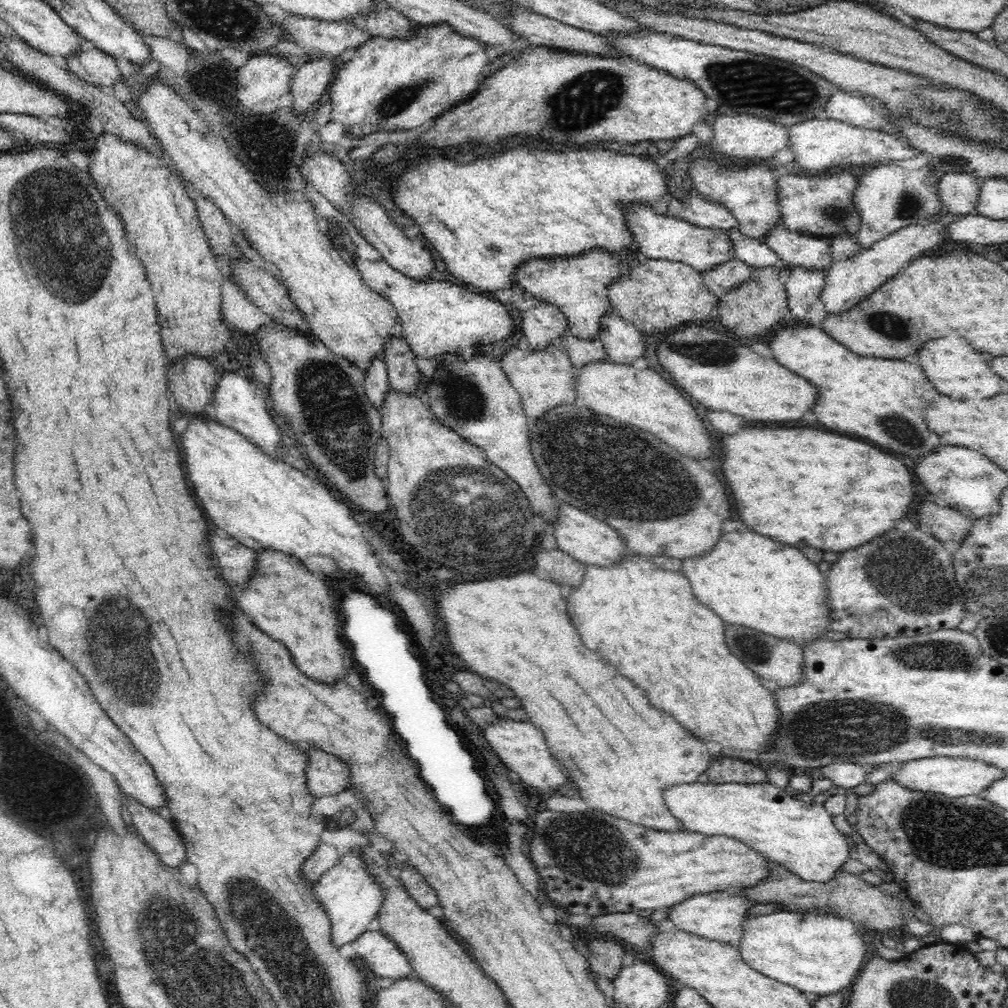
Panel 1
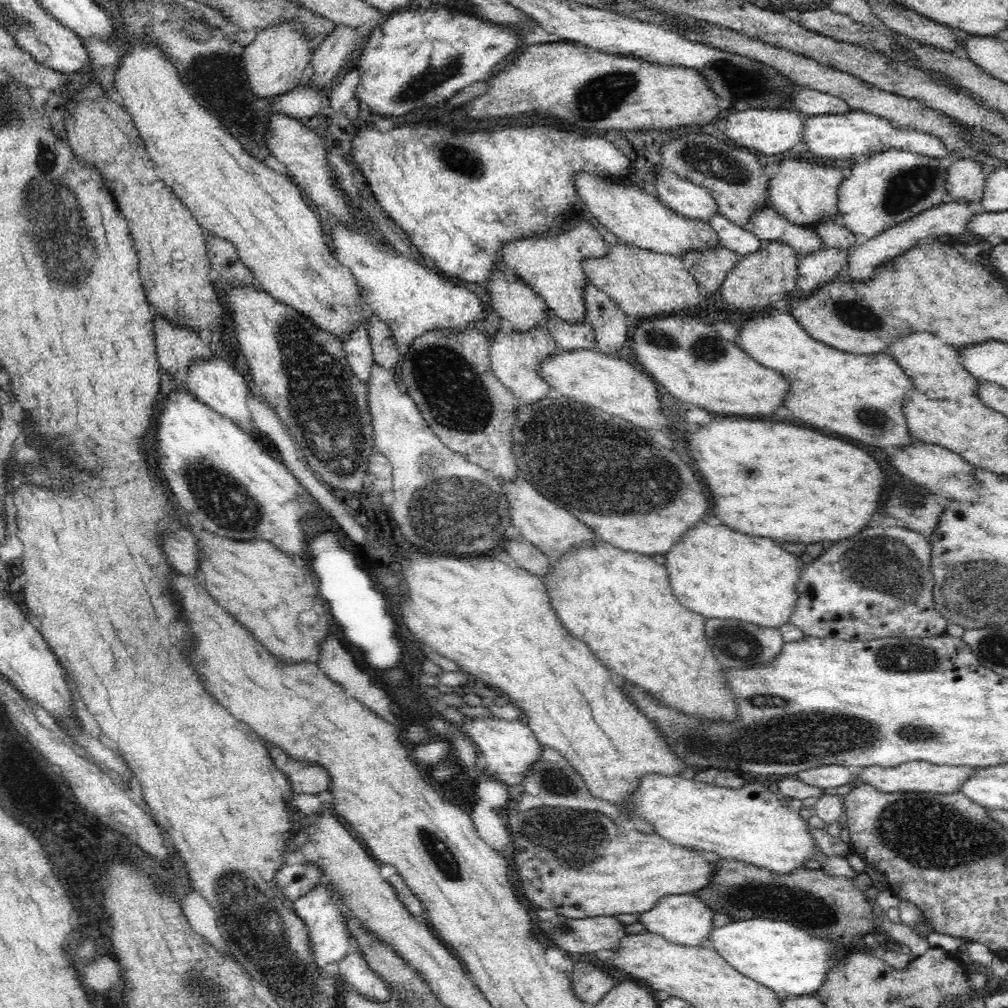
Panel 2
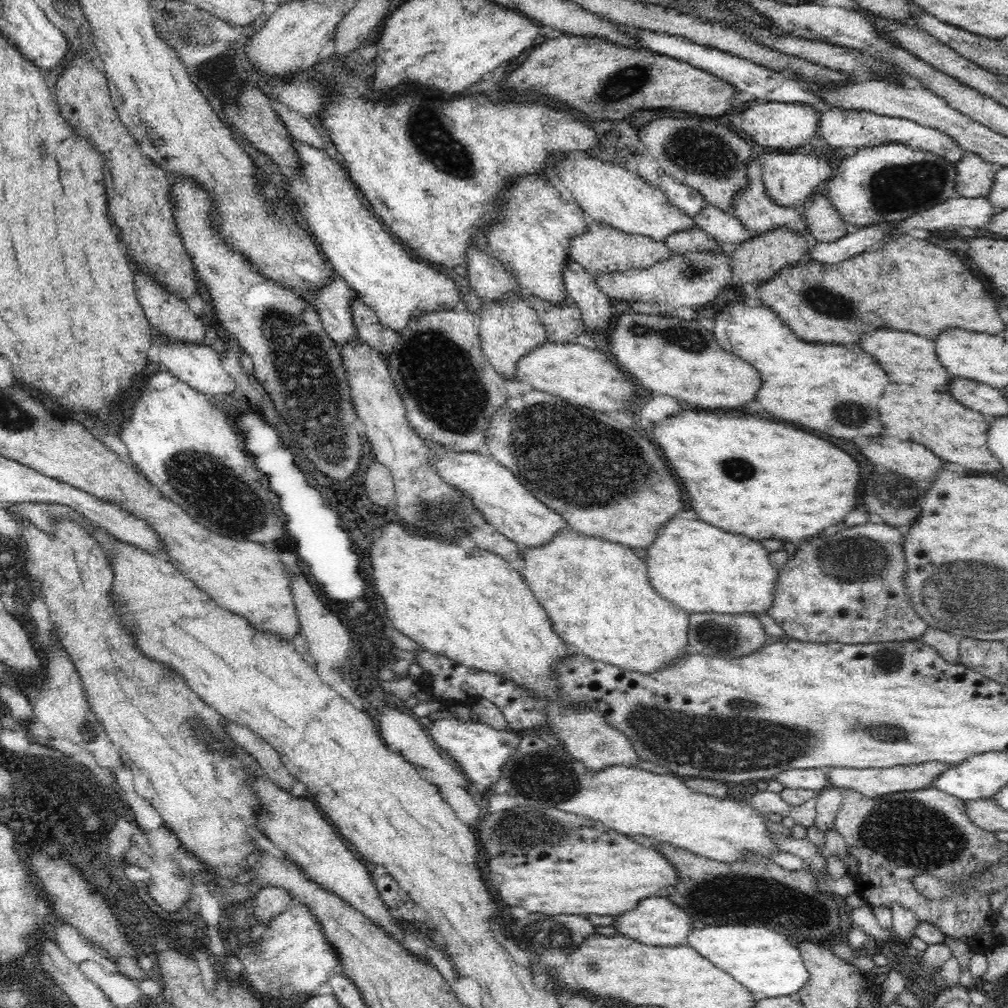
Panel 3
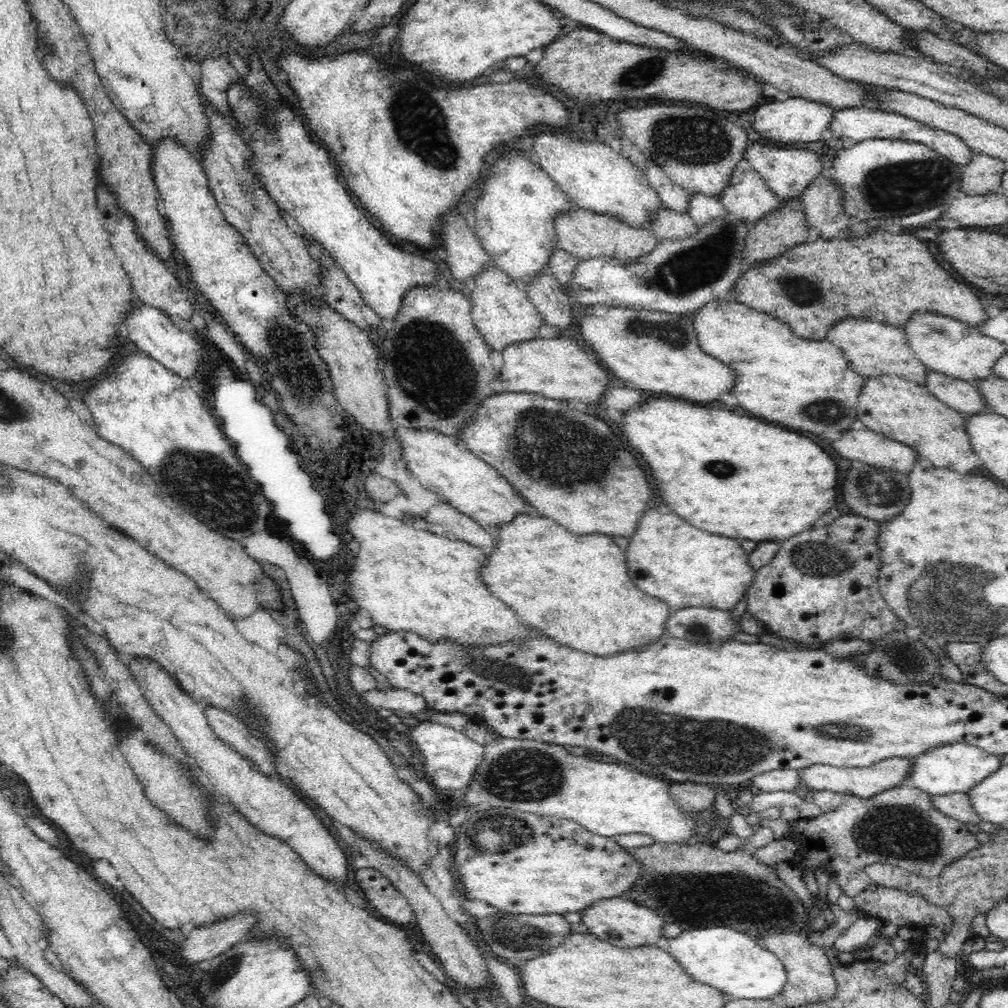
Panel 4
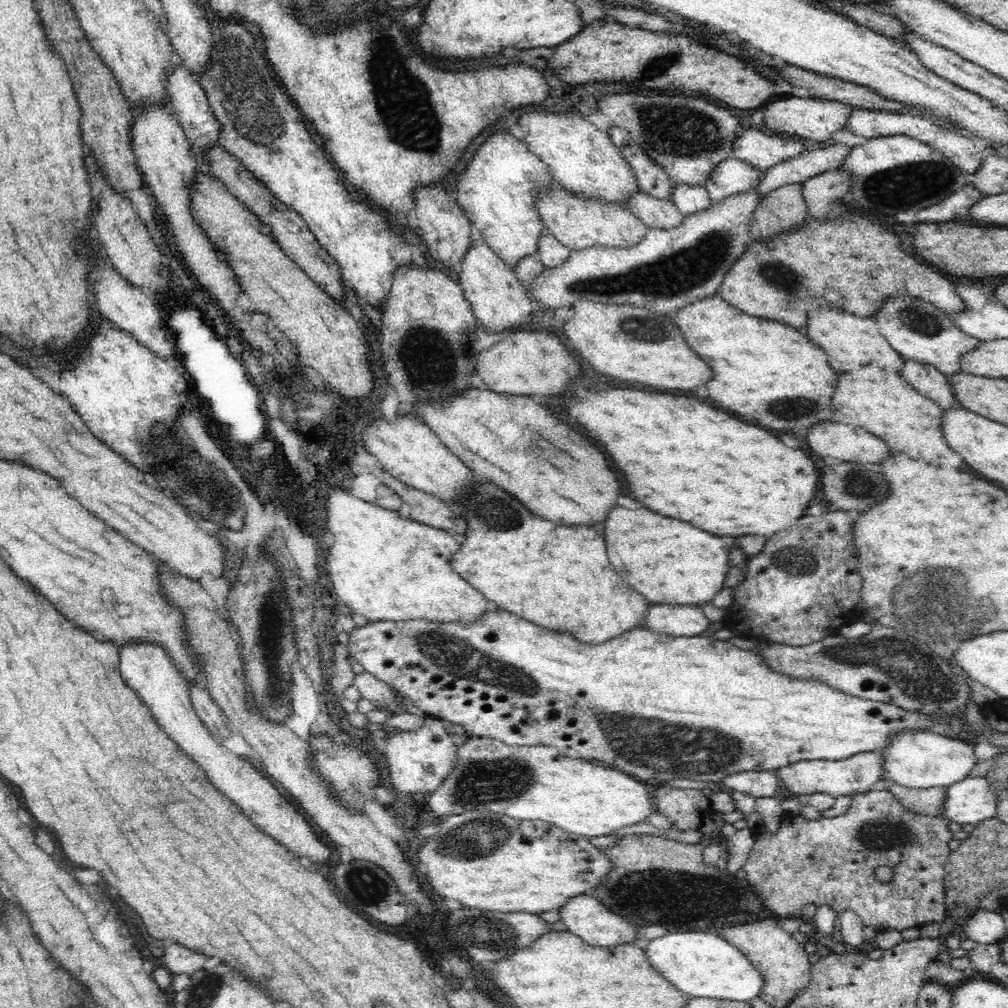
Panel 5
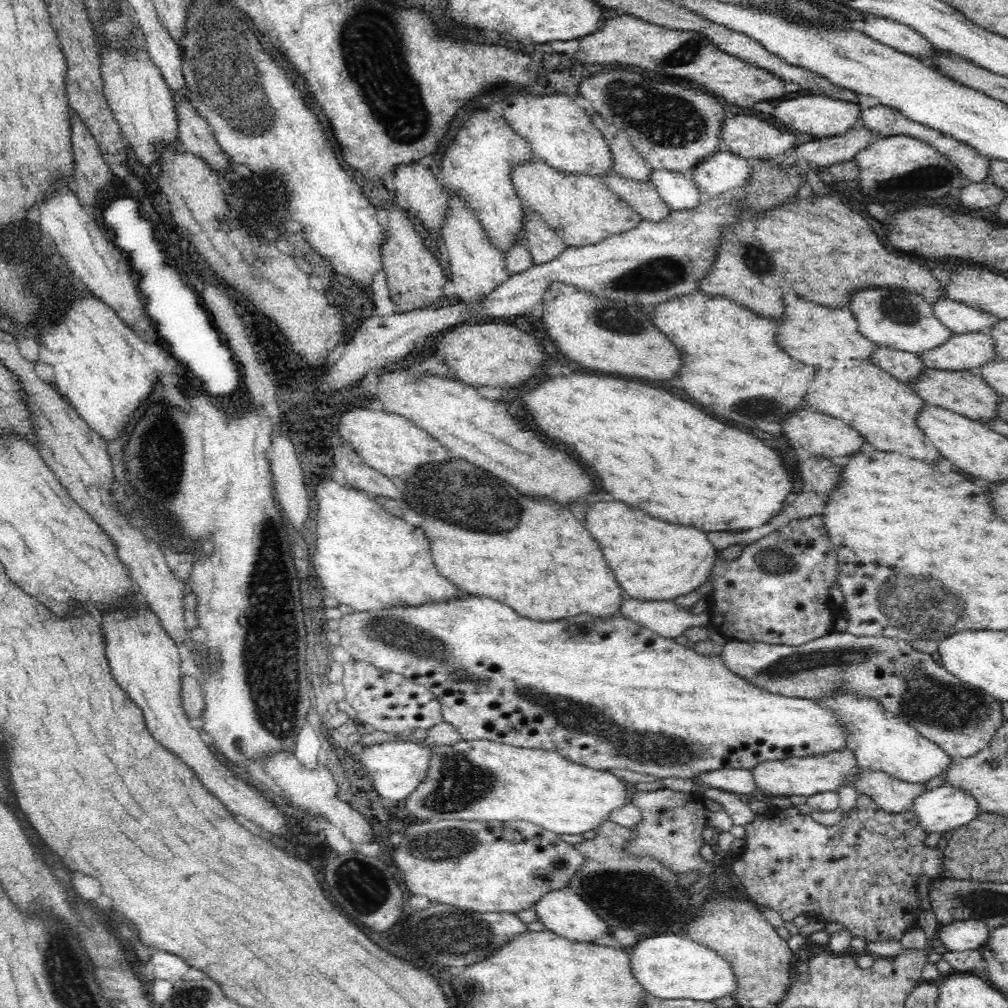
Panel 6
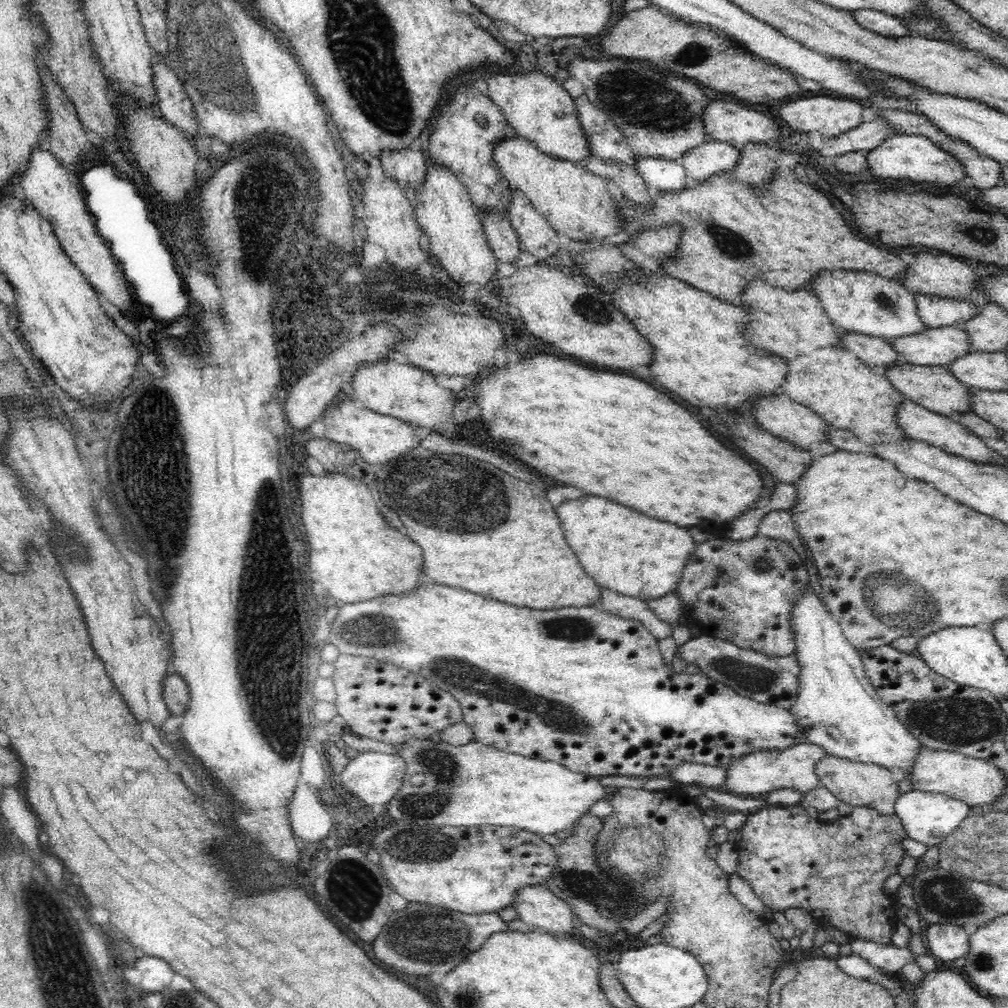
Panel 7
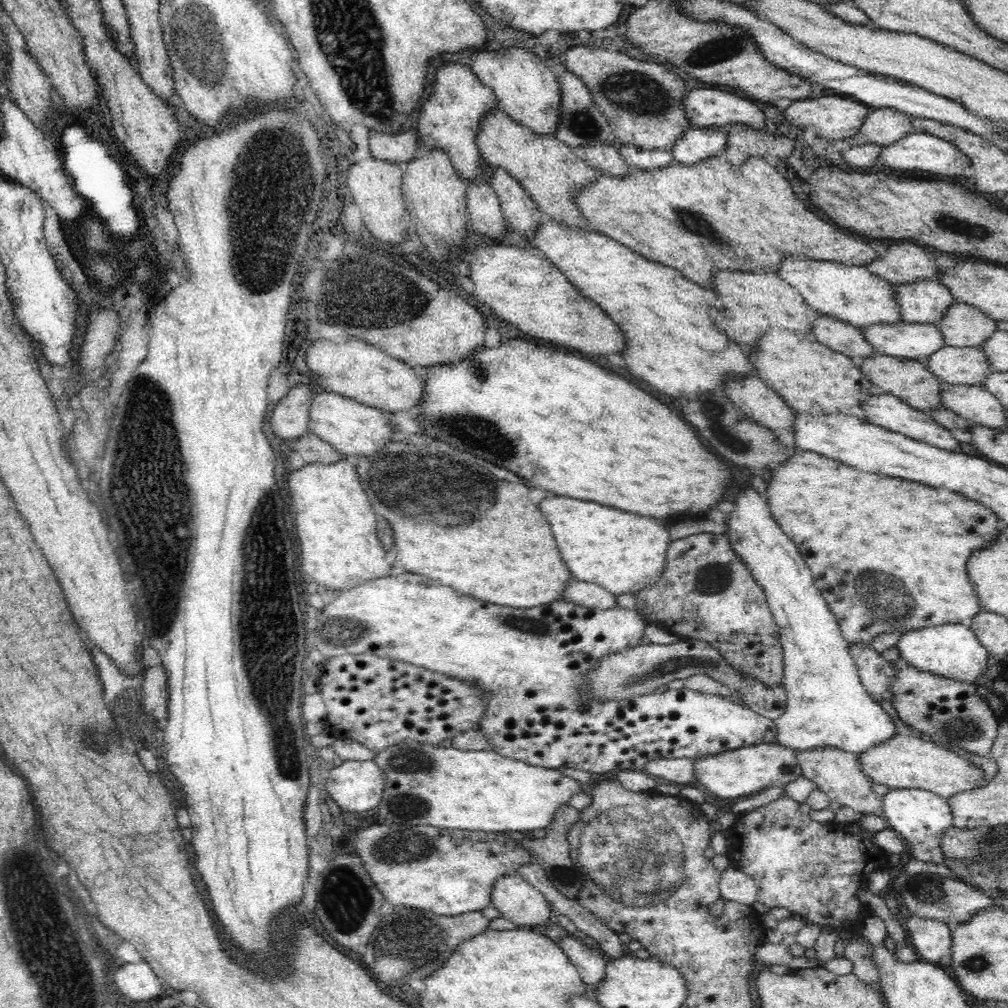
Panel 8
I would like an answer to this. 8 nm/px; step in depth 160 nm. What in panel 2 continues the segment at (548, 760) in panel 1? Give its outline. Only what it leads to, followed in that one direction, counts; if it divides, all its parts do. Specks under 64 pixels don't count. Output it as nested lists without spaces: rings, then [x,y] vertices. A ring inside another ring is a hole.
[[[494,716],[473,717],[460,725],[460,732],[464,732],[476,745],[484,774],[504,783],[512,791],[514,785],[524,782],[524,778],[530,774],[530,768],[534,768],[534,762],[538,762],[542,756],[542,745],[531,728],[522,721],[506,721]]]

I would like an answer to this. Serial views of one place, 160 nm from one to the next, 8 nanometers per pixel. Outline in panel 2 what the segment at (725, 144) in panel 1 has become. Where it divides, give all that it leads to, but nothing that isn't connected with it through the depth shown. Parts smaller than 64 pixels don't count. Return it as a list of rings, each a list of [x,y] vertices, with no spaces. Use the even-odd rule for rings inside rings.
[[[751,107],[744,111],[730,113],[726,134],[738,148],[756,148],[769,156],[775,154],[791,154],[791,149],[802,141],[804,134],[804,116],[798,110],[788,109],[759,109]]]

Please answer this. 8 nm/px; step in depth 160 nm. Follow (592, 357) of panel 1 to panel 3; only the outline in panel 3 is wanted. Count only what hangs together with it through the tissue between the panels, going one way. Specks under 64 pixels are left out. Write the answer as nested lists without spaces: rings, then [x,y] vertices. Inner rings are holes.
[[[529,295],[528,302],[537,312],[539,321],[546,328],[547,340],[555,343],[576,343],[587,332],[580,309],[572,300],[564,304],[551,304],[538,296]]]

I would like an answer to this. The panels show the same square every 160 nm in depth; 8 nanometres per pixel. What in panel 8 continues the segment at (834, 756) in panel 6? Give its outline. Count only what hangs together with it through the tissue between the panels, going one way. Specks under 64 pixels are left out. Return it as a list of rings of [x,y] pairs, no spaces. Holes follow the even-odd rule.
[[[762,743],[698,758],[694,760],[696,786],[702,788],[711,799],[723,802],[748,797],[768,786],[784,786],[802,777],[796,754],[798,751],[780,747],[775,743]]]

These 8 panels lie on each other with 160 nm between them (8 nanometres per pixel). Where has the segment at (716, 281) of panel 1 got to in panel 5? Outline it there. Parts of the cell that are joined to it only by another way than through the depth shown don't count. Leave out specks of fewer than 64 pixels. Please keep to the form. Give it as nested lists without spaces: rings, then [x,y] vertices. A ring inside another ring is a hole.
[[[638,191],[625,200],[624,206],[650,228],[680,226],[685,217],[670,199],[661,199]]]

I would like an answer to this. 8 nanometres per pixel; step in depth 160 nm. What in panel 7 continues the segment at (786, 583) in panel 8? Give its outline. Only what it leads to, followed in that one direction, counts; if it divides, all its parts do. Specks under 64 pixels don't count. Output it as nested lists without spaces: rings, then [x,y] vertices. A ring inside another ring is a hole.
[[[806,585],[797,596],[790,624],[800,674],[797,699],[789,706],[789,711],[795,714],[797,725],[806,728],[805,740],[834,757],[876,764],[894,770],[897,775],[908,774],[924,746],[878,696],[868,680],[858,649],[848,642],[840,623],[822,604],[811,585]]]

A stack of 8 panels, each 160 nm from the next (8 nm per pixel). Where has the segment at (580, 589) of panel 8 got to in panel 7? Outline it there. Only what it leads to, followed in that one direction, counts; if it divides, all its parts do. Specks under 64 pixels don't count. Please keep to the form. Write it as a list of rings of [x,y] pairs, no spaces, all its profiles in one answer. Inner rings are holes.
[[[602,588],[601,599],[596,606],[614,616],[640,621],[658,640],[672,636],[672,629],[677,625],[657,619],[654,612],[648,609],[646,600],[624,596],[608,588]]]

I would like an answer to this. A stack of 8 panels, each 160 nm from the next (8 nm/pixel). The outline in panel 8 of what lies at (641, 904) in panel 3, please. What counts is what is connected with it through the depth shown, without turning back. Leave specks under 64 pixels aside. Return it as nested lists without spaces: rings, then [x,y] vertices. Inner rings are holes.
[[[516,874],[498,877],[498,882],[492,888],[491,906],[494,906],[502,918],[517,924],[519,928],[532,928],[554,921],[554,915],[549,902],[538,890]]]

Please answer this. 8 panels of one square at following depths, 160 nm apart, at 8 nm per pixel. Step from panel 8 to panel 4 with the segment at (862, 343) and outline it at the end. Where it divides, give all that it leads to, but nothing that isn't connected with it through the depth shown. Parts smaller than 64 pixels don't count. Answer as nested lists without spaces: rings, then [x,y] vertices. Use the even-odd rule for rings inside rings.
[[[928,369],[923,386],[950,409],[967,415],[990,412],[974,382]]]

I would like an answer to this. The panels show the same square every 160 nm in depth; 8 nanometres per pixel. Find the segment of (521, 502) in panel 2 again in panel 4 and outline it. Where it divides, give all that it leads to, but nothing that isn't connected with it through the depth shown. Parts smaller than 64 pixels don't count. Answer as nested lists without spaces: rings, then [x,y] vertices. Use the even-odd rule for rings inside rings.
[[[400,426],[395,434],[399,437],[399,446],[404,448],[405,467],[418,478],[418,482],[430,492],[442,496],[459,513],[481,524],[492,537],[495,538],[499,528],[508,525],[516,515],[537,515],[534,508],[493,466],[474,456],[458,438],[436,431]]]

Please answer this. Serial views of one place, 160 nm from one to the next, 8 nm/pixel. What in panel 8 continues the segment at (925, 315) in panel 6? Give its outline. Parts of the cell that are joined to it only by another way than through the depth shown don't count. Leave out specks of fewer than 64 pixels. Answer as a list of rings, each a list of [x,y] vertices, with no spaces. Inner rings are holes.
[[[782,256],[777,275],[798,290],[806,304],[819,314],[844,321],[858,329],[873,324],[896,324],[901,320],[900,307],[892,284],[862,266],[846,266],[840,261],[815,261]]]

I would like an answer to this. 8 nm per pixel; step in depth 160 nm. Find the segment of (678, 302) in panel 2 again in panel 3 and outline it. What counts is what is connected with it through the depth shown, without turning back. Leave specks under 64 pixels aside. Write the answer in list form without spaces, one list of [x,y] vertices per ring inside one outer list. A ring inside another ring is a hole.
[[[594,222],[582,234],[573,236],[568,247],[568,256],[580,264],[594,278],[602,274],[616,274],[618,271],[646,270],[657,262],[665,261],[670,256],[670,249],[662,242],[644,236],[623,233],[606,223]]]

